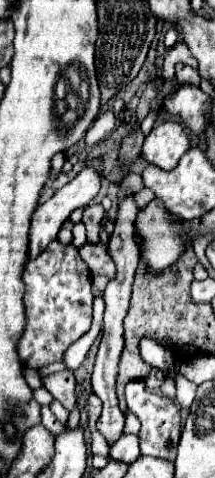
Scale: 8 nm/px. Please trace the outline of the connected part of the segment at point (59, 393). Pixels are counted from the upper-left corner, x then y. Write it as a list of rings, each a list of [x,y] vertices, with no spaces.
[[[64,370],[64,372],[56,372],[52,376],[42,378],[44,386],[50,390],[50,394],[68,410],[72,410],[76,406],[75,386],[76,380],[73,372]]]

